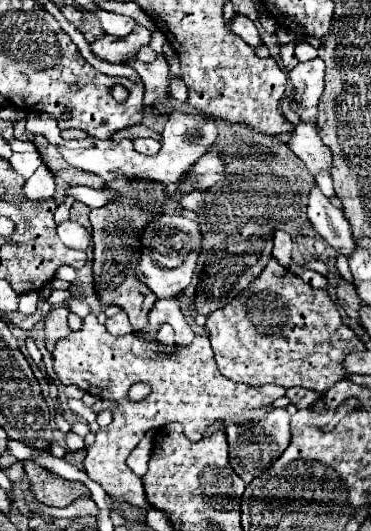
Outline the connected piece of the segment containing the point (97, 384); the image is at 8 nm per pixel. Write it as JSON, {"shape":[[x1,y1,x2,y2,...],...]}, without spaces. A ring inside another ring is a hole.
{"shape":[[87,316,81,330,71,332,53,346,53,370,61,384,73,384,83,392,117,402,113,422,107,428,101,428,95,434,95,442,87,448,87,456,83,460,85,472,91,480,103,486,113,502,131,504,143,510,149,510,151,506,147,504,141,478,129,470,125,460,147,430,165,426,169,422,179,422,183,424,185,436,197,442,203,438,207,426,215,424,215,420,221,420,227,414,241,414,271,406,273,400,285,396,287,392,277,384,253,388,227,380,217,370,207,336,195,336,191,346,177,346,173,354,159,352,159,348,161,346,157,342,141,340,135,332,113,338,95,316],[139,380,151,384,151,394,141,402,131,402,127,400,127,392,131,384]]}

